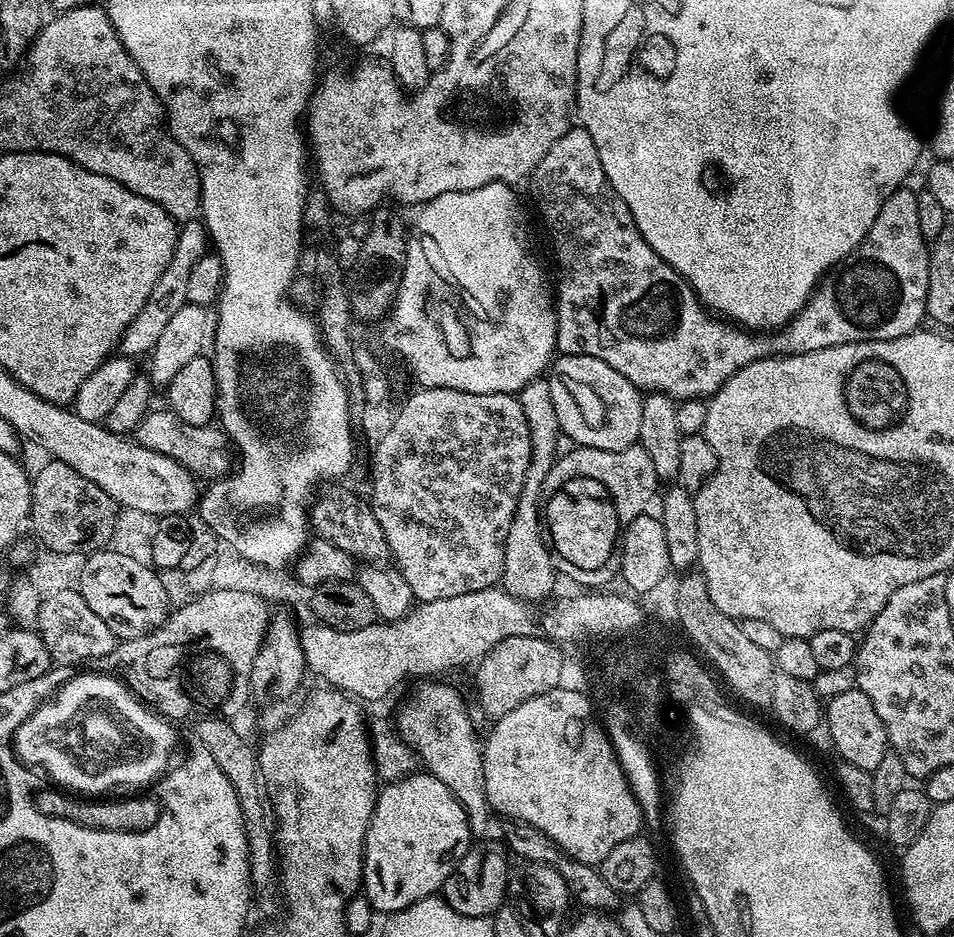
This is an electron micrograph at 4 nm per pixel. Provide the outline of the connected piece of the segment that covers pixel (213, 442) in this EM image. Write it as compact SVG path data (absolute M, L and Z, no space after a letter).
M168 408L149 411L136 428L134 438L137 443L146 446L147 449L174 458L202 480L203 478L206 478L205 480L220 479L231 471L234 462L231 441L222 428L214 424L194 426L193 423L178 419Z

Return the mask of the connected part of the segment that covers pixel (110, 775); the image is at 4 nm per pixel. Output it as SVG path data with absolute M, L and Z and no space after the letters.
M86 674L67 679L52 700L42 704L13 736L13 751L27 767L42 768L63 789L98 796L116 786L136 786L157 778L169 767L176 744L175 728L165 717L136 699L117 677Z

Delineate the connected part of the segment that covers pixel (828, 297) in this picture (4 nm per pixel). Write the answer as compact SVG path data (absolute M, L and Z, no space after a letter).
M582 126L569 127L568 133L550 150L546 150L546 158L538 162L538 166L532 172L530 185L532 184L532 196L536 199L536 208L540 211L540 220L544 223L544 228L548 231L548 240L552 243L552 256L556 259L556 280L554 284L554 307L556 309L556 352L561 356L589 356L598 358L606 362L606 366L614 366L622 378L626 378L641 393L662 392L666 396L671 396L677 402L685 400L704 400L710 398L718 391L726 381L731 378L742 366L752 362L758 362L770 356L793 356L794 354L806 354L814 350L826 350L830 346L842 346L850 342L866 342L867 340L889 340L890 338L902 338L906 334L917 331L921 327L920 323L925 323L928 307L926 298L928 297L928 283L930 282L930 266L928 265L928 253L930 251L929 241L925 240L922 229L918 226L918 202L917 193L911 192L908 186L901 186L886 198L882 210L878 210L878 218L874 218L874 226L862 238L862 242L848 256L843 264L839 265L837 274L829 274L824 277L816 286L815 292L808 300L808 305L797 314L789 324L783 328L775 329L774 334L757 334L752 330L745 330L732 322L721 322L715 315L709 314L700 299L696 297L695 290L689 286L687 280L683 280L663 258L649 246L642 238L626 202L610 186L606 178L606 170L602 170L602 158L598 158L598 146L594 146L594 138L590 138L588 131Z

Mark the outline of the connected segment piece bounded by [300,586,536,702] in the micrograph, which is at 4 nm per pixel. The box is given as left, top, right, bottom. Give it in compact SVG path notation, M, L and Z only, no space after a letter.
M503 586L495 588L487 588L486 590L474 590L470 594L458 594L455 598L438 598L434 602L425 604L423 602L417 603L407 614L395 622L377 622L366 626L362 630L334 630L330 626L321 624L319 622L312 622L301 631L300 645L304 651L304 663L307 669L321 676L325 680L325 685L331 686L333 689L346 692L349 696L355 698L357 701L365 702L364 700L380 700L383 696L388 696L392 692L392 687L399 682L403 676L424 676L420 678L432 678L435 672L444 672L447 668L460 668L463 664L469 666L475 665L480 659L485 656L490 650L494 650L494 646L498 646L498 642L506 642L506 638L514 638L515 636L531 636L536 624L536 616L532 613L533 605L526 600L519 600L514 594L510 594Z

